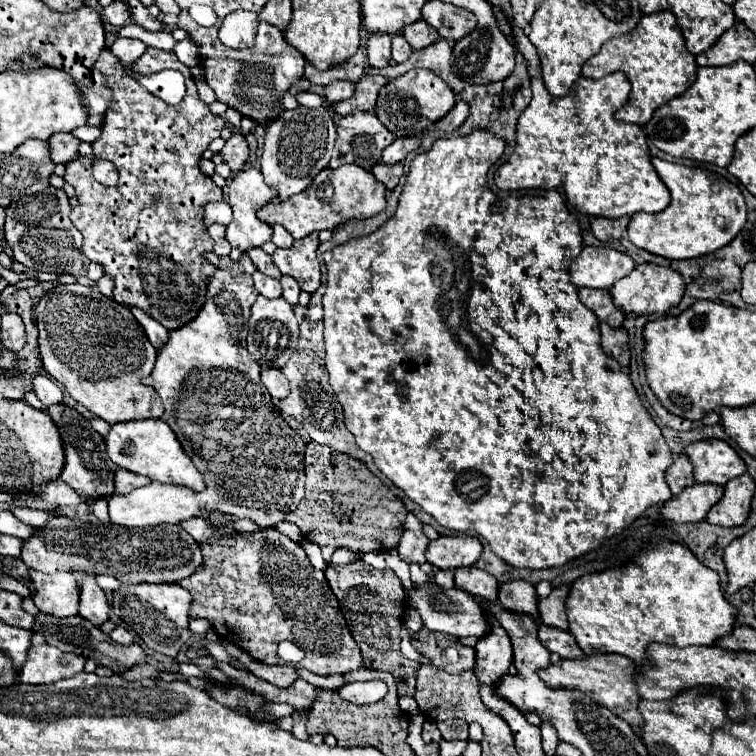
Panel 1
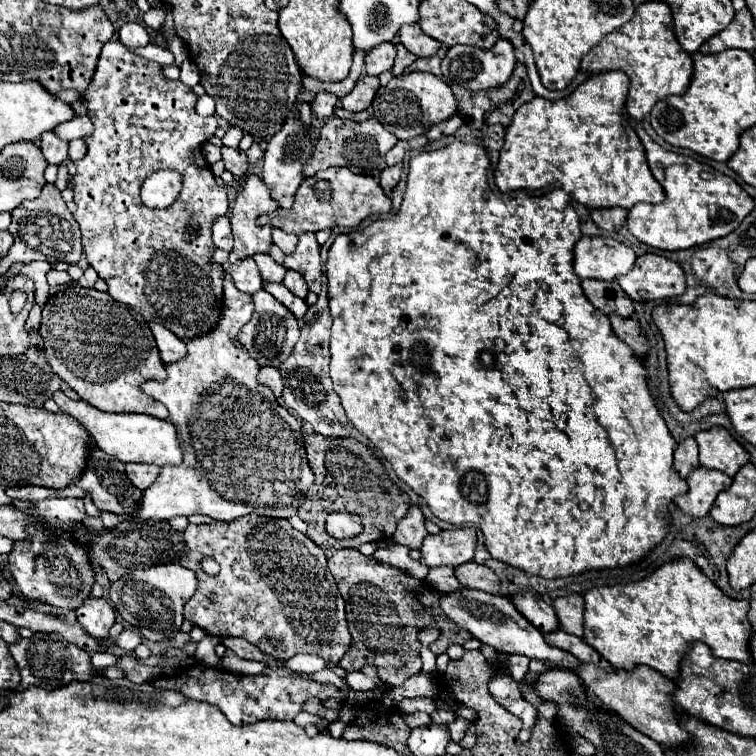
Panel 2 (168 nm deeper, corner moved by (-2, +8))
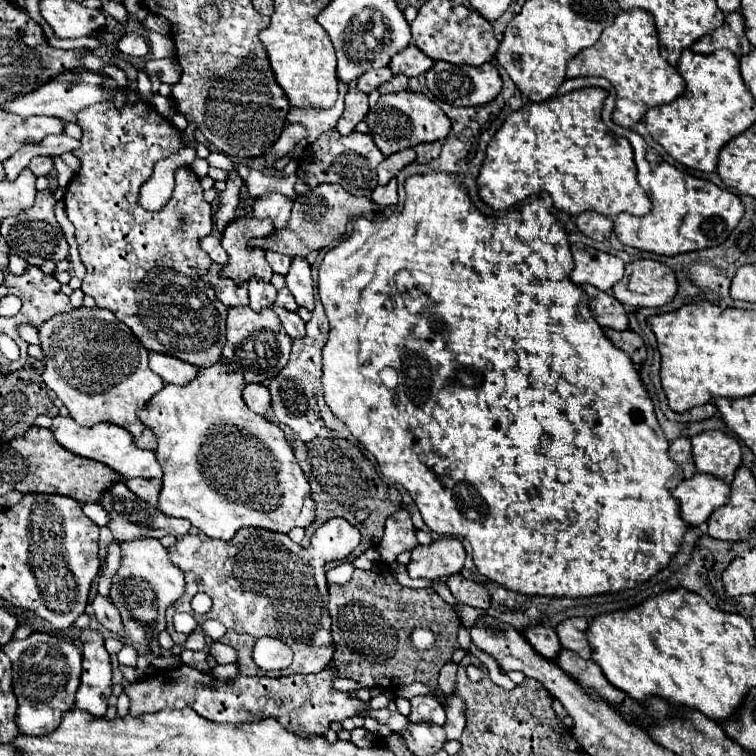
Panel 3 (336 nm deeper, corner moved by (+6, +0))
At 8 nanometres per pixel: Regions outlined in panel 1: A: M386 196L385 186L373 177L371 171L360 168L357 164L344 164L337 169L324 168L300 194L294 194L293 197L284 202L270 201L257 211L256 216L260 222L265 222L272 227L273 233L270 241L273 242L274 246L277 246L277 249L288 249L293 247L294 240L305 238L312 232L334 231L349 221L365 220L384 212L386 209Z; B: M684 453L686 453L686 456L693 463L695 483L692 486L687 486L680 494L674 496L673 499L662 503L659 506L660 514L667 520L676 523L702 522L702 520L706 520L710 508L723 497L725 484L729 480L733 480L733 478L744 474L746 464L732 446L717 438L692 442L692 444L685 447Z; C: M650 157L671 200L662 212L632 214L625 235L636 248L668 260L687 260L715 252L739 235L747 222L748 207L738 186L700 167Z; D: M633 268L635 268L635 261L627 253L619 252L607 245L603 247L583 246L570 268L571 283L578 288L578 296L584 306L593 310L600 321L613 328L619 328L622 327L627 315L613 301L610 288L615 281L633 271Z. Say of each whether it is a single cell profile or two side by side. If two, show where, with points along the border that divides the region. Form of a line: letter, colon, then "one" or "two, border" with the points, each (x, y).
A: two, border (271, 226), (278, 223), (294, 239)
B: two, border (695, 483), (710, 482), (717, 483), (723, 487)
C: one
D: two, border (578, 289), (584, 286), (609, 289)

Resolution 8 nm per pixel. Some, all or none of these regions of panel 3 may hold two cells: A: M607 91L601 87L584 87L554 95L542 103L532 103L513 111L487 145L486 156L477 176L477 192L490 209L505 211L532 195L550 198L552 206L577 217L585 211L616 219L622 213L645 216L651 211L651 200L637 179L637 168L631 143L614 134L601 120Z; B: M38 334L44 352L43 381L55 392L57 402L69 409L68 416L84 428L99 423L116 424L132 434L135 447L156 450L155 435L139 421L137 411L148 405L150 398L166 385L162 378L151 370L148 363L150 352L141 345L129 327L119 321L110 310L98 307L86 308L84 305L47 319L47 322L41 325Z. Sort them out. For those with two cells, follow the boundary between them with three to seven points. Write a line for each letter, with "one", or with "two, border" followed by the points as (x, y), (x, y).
A: one
B: one

